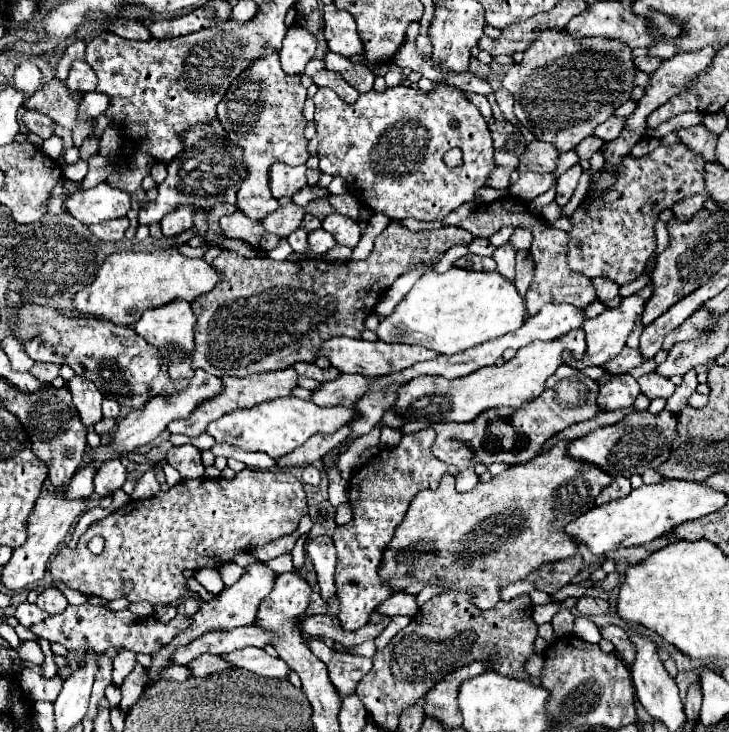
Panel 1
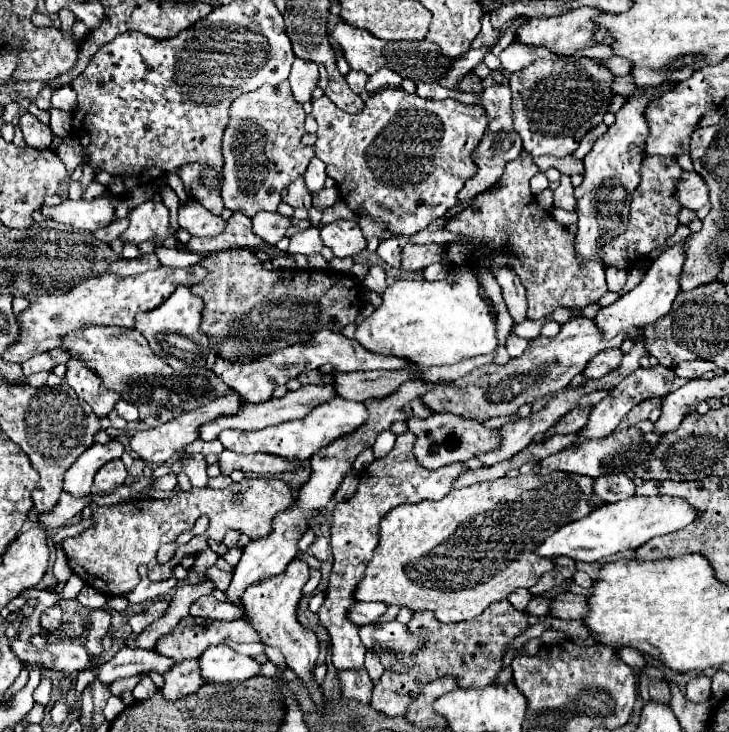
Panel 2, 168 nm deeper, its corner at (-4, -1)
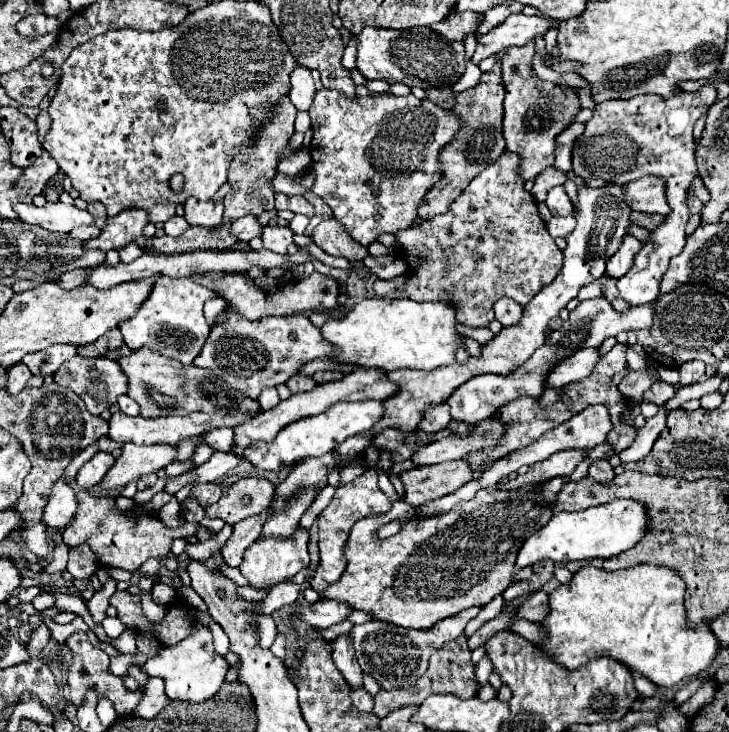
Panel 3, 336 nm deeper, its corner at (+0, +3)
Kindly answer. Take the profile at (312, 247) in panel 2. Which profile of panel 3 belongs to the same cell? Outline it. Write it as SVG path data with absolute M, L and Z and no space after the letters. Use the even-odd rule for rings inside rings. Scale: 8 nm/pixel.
M267 225L261 235L265 249L281 253L281 255L287 253L289 245L293 245L293 237L295 233L289 227L271 227L271 225Z

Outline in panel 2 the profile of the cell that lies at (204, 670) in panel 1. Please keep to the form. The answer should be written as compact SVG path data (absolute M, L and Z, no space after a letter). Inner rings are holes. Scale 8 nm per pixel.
M197 659L175 663L169 671L165 671L165 683L161 687L161 693L167 701L181 699L185 695L195 693L201 687L201 675L197 667Z

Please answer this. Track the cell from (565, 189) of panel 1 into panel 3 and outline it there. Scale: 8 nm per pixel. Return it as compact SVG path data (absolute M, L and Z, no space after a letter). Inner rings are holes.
M561 185L553 187L549 193L547 193L547 207L551 209L553 215L573 215L573 205L571 205L571 199L567 197L565 189Z

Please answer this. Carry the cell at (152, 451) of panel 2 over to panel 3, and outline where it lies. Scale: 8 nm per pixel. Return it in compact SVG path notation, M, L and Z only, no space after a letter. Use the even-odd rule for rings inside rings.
M125 443L121 457L115 461L107 477L103 477L103 483L99 487L103 489L117 489L125 487L131 479L137 479L145 473L159 471L165 465L169 465L177 457L175 445L135 445L135 443Z

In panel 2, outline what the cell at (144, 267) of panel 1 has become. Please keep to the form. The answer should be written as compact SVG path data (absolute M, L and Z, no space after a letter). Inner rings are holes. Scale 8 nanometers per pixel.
M161 265L155 271L145 271L145 273L133 275L133 277L99 275L99 277L85 279L85 281L77 283L67 293L37 297L17 317L19 339L3 353L3 361L21 365L27 359L31 359L35 353L45 353L45 351L57 349L67 333L89 327L89 325L131 329L135 315L139 311L151 311L151 309L159 307L175 291L177 285L191 287L191 285L203 281L205 275L207 275L207 271L201 265L191 265L185 269Z

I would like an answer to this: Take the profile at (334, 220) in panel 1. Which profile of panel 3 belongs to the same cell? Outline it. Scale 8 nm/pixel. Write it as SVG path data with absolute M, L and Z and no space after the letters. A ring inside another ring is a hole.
M337 219L321 221L313 231L313 241L325 253L335 257L345 257L351 263L359 263L367 257L367 247L357 243Z

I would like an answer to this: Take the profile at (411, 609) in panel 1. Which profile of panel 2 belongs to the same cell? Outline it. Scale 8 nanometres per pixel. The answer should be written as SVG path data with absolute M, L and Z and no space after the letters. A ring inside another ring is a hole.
M355 603L355 607L351 607L351 611L349 611L349 619L351 619L351 623L361 627L361 625L373 623L385 611L387 611L385 603Z

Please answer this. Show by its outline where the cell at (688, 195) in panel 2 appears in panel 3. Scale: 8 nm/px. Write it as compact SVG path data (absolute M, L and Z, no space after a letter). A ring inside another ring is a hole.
M645 175L643 179L627 183L627 203L641 213L669 213L665 179L659 179L659 175Z

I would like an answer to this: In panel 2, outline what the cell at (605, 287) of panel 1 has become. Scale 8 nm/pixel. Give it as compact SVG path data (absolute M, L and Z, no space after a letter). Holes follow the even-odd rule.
M607 267L607 287L609 291L621 291L621 287L625 285L627 279L627 271L619 271L617 267Z

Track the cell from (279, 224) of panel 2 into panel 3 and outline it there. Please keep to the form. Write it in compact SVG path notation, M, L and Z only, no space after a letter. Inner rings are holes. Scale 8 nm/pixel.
M245 215L241 219L235 219L231 225L231 231L237 235L237 239L241 241L249 241L253 237L261 237L263 233L263 223L259 223L259 219L255 215Z

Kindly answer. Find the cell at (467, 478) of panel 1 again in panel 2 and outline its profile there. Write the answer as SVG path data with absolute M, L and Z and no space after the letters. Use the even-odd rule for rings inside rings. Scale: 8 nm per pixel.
M409 431L403 433L403 435L397 435L397 441L395 441L395 447L391 449L389 455L381 457L381 459L375 459L369 467L365 467L359 475L359 487L355 491L355 495L347 501L347 503L337 503L335 509L333 509L333 515L331 515L331 551L333 551L333 569L331 569L331 577L329 577L329 583L327 583L327 589L325 589L325 601L323 605L319 607L317 615L319 615L319 621L323 623L323 627L329 631L329 637L331 637L331 663L343 671L343 669L361 669L363 667L363 657L365 657L365 647L359 639L359 627L355 627L349 619L347 619L347 611L349 607L355 603L353 599L353 591L355 591L355 585L363 579L363 573L365 573L365 567L367 563L371 561L373 557L373 551L375 551L375 545L379 541L379 519L391 511L393 507L397 505L403 505L403 503L419 503L423 499L443 499L449 491L451 491L451 485L453 481L457 479L457 475L461 471L467 471L465 465L461 463L451 463L447 467L441 467L441 469L425 469L417 463L417 459L413 457L413 447L415 443L415 435L411 435Z

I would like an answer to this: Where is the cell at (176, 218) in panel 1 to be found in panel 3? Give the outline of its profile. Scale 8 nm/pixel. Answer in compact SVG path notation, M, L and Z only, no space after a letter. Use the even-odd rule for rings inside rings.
M195 197L185 201L185 221L193 227L213 229L223 223L223 203L199 201Z

